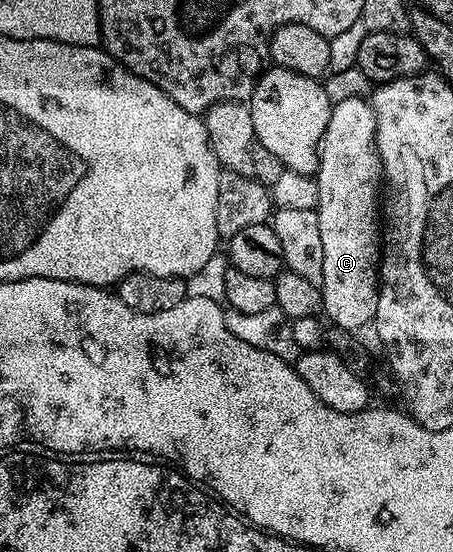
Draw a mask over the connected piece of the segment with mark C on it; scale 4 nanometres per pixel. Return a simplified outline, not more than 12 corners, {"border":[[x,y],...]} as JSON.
{"border":[[333,103],[317,150],[321,306],[377,318],[373,104]]}

